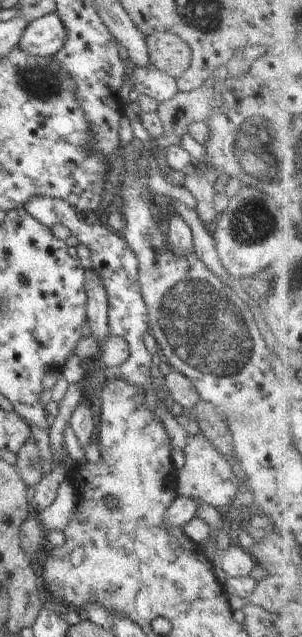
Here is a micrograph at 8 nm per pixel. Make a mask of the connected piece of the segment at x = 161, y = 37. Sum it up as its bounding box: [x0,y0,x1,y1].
[145,32,191,79]

